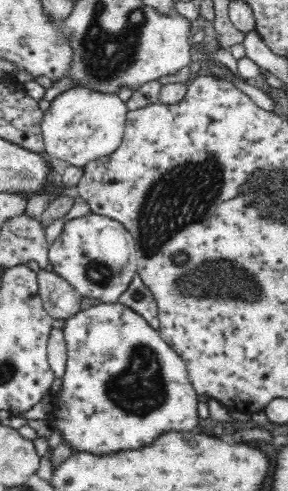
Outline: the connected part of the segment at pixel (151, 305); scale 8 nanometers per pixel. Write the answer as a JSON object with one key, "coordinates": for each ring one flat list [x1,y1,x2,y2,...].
{"coordinates":[[138,272,134,275,129,287,120,295,119,303,134,309,140,316,144,317,148,324,158,330,159,314,157,302,150,289,146,287]]}

